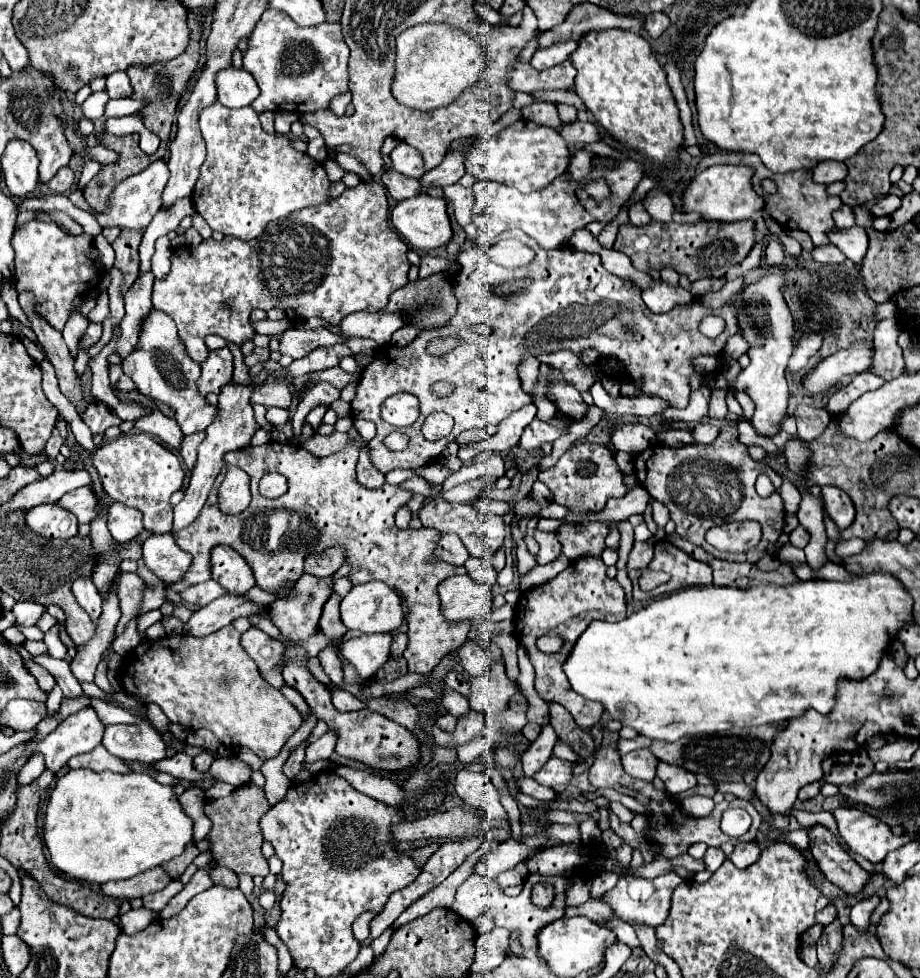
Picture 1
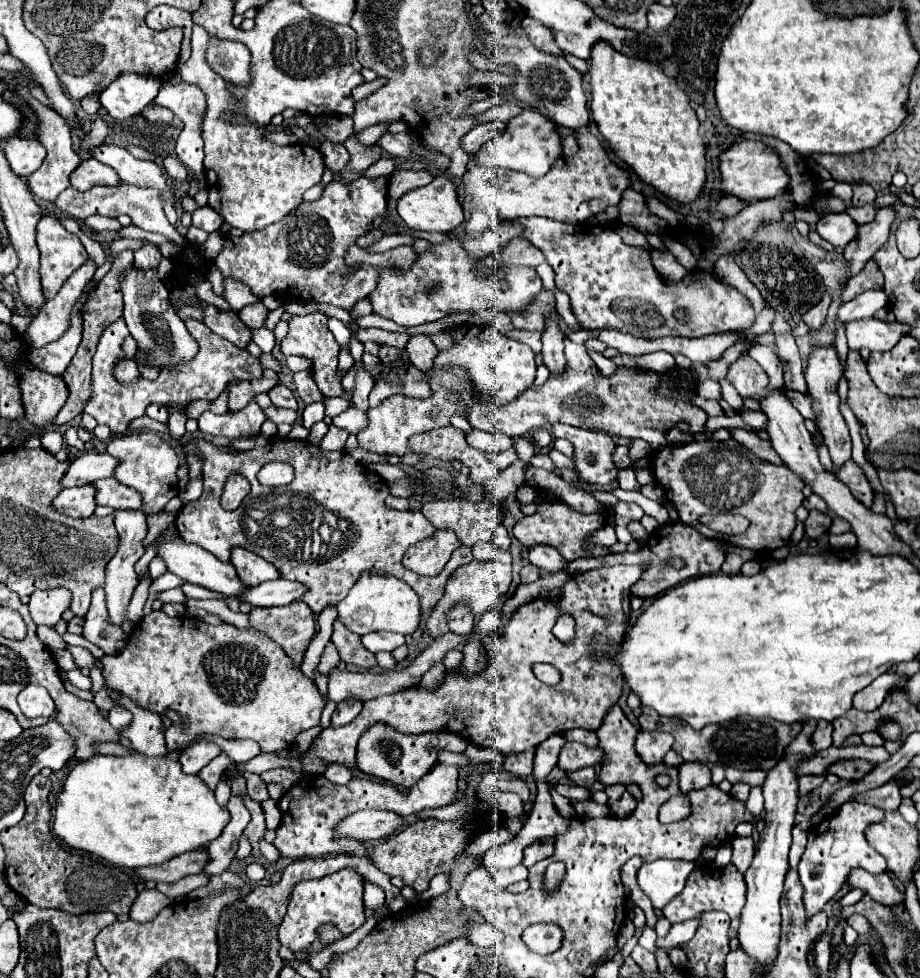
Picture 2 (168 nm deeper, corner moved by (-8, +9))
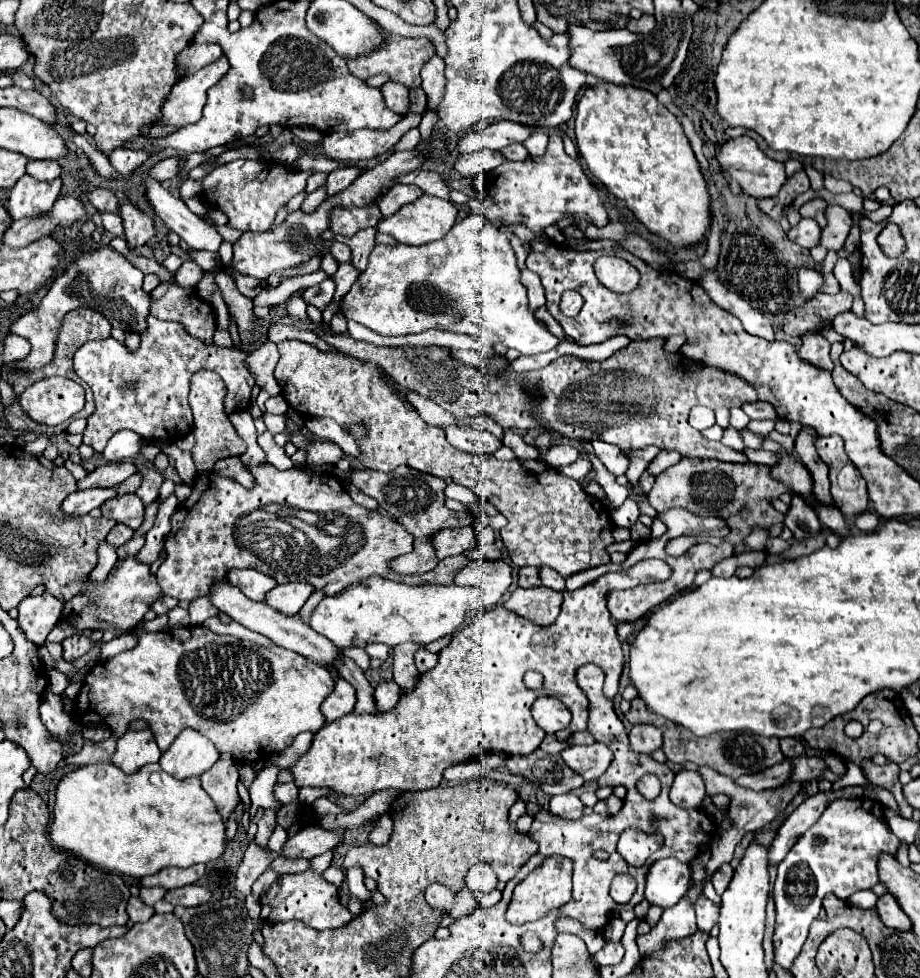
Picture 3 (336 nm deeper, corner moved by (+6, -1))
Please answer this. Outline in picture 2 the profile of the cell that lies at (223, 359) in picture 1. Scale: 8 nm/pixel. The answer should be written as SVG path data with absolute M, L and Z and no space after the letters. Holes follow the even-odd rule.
M118 318L116 322L112 322L104 330L104 334L102 334L102 338L98 342L96 354L92 358L92 364L94 364L94 372L92 372L92 396L84 404L84 412L90 414L90 416L94 416L98 420L98 424L108 424L114 434L124 434L128 422L134 420L134 418L138 418L138 416L144 416L146 406L152 404L152 402L166 406L170 402L190 404L192 400L198 400L198 398L216 400L224 392L226 384L232 378L254 380L254 378L260 378L262 376L260 360L254 358L248 350L242 350L242 348L234 346L232 342L228 342L228 340L212 334L204 326L204 322L186 320L186 326L194 334L196 342L200 344L200 352L196 354L196 358L192 360L192 364L188 364L188 366L176 366L172 370L160 370L160 376L154 382L140 378L136 384L124 386L124 384L120 384L114 378L112 370L114 370L114 364L118 362L118 358L124 358L122 342L128 336L128 328L126 328L124 318Z

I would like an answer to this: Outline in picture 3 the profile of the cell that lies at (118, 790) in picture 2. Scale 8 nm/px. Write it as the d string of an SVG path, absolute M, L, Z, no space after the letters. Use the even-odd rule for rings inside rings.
M98 762L98 764L88 764L88 766L82 766L82 768L76 768L72 772L68 772L58 788L56 788L56 804L54 804L54 820L50 824L50 838L54 842L54 846L62 848L62 850L70 850L78 856L82 856L86 862L90 862L92 866L102 866L110 872L116 872L116 874L124 874L124 876L132 876L132 878L144 878L144 876L150 876L166 866L178 866L178 868L188 868L188 866L194 866L194 864L206 864L206 862L212 862L212 860L218 860L222 856L222 852L226 850L226 826L224 826L224 820L218 812L218 808L214 806L212 798L206 794L206 790L200 786L200 778L184 778L184 780L176 780L172 778L170 774L166 774L160 764L148 764L148 766L142 766L136 774L124 774L120 768L116 768L114 764L110 762Z

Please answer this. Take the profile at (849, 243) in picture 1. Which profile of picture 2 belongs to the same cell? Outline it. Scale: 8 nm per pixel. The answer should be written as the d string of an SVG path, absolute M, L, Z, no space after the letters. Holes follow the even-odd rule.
M828 212L816 224L816 232L824 240L828 240L832 246L840 246L840 248L846 248L852 240L856 240L858 230L860 230L860 226L846 212L840 212L840 214Z

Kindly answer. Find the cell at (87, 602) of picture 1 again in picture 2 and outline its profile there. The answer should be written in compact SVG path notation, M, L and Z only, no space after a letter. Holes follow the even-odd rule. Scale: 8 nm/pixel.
M102 588L92 590L92 604L84 618L82 634L92 644L100 646L104 650L104 654L118 654L126 646L128 636L124 632L116 630L116 626L108 626L108 612L106 612L106 600L104 600Z

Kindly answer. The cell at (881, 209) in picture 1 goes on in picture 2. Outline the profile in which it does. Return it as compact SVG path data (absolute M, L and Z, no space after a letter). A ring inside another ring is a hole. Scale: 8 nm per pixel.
M866 204L866 206L860 206L860 208L850 206L846 212L852 218L856 218L856 222L860 222L860 226L862 226L862 224L868 224L868 222L874 220L874 214L878 212L878 208L876 208L876 204Z

